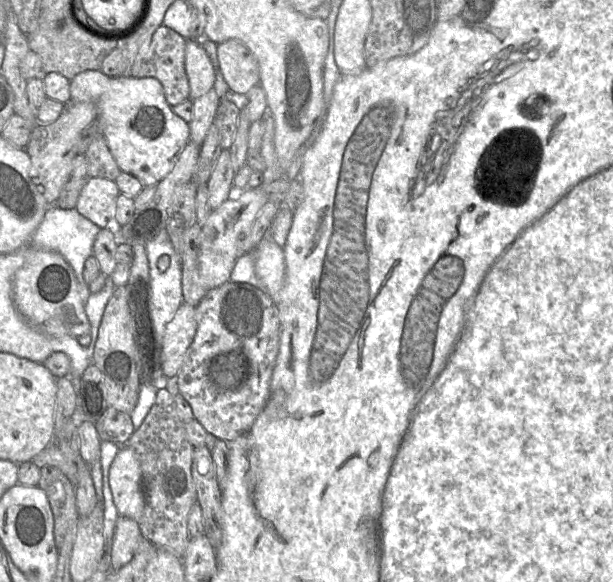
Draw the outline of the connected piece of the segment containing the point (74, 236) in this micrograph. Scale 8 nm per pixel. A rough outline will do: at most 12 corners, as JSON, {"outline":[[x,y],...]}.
{"outline":[[47,209],[31,241],[55,251],[78,280],[85,305],[86,260],[100,227],[76,209]]}

